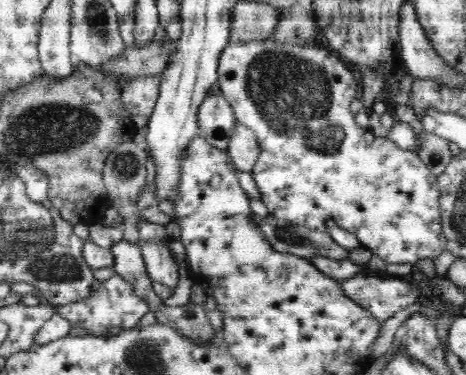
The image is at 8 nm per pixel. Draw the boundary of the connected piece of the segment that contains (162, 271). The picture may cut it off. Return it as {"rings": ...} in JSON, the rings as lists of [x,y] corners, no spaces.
{"rings":[[[161,238],[140,243],[140,248],[150,279],[163,283],[171,292],[175,292],[179,284],[179,273],[168,243]]]}

